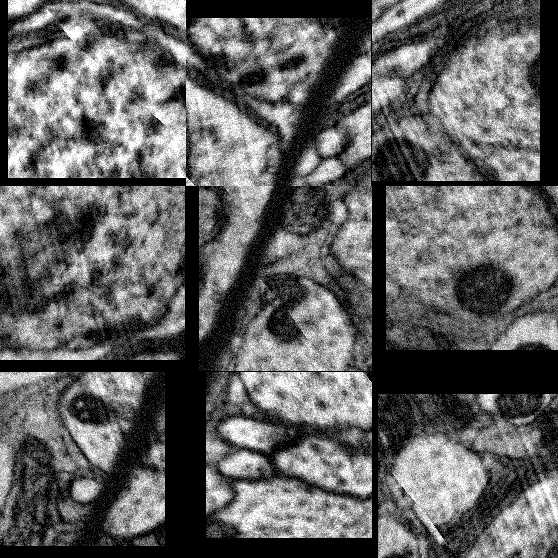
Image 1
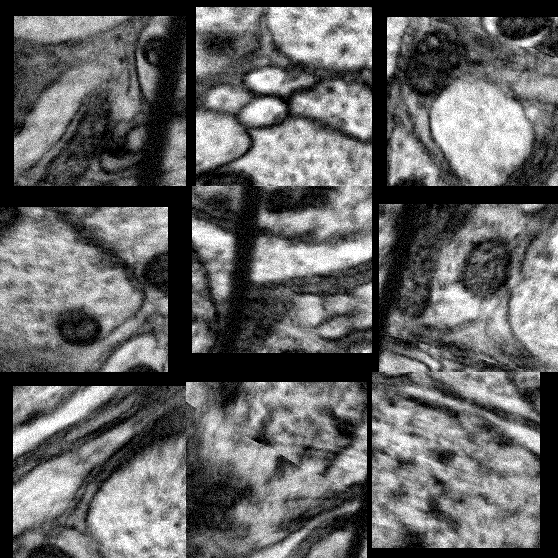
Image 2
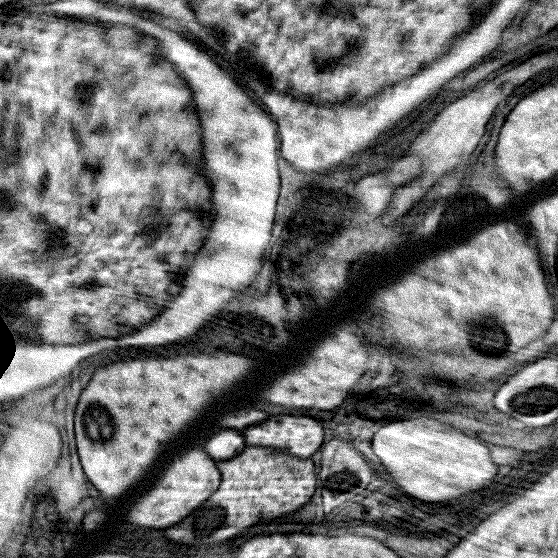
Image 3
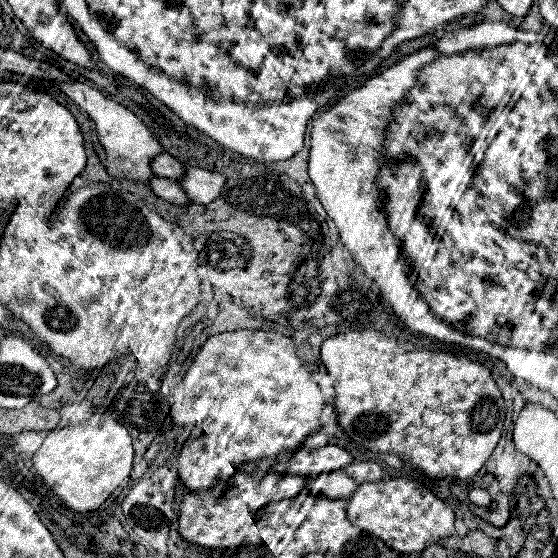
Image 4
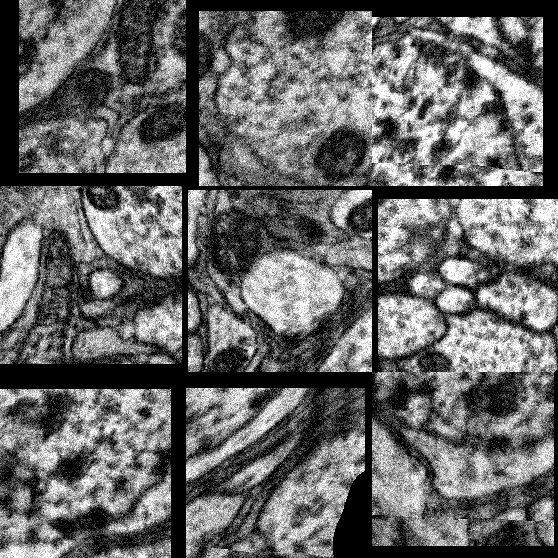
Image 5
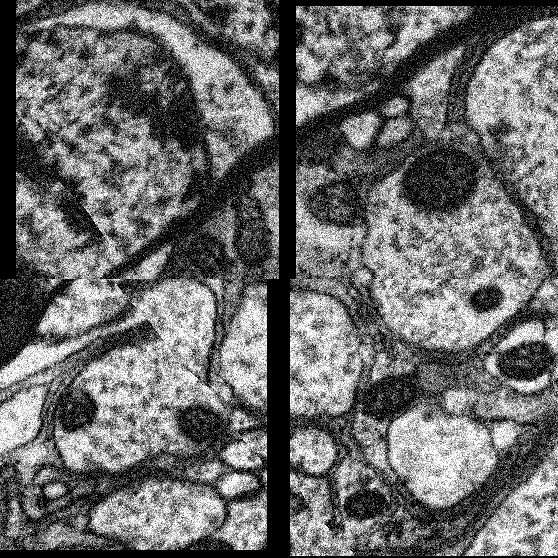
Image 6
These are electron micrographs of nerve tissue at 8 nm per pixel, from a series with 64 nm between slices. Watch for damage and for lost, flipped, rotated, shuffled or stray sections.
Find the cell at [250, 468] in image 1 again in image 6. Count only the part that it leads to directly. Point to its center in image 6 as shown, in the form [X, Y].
[233, 485]

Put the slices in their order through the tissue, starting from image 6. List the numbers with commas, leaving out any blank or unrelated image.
6, 4, 3, 2, 5, 1

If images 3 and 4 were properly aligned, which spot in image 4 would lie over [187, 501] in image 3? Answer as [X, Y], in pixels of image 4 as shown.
[381, 529]

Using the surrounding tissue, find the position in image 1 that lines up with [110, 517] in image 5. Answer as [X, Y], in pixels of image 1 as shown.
[144, 323]

